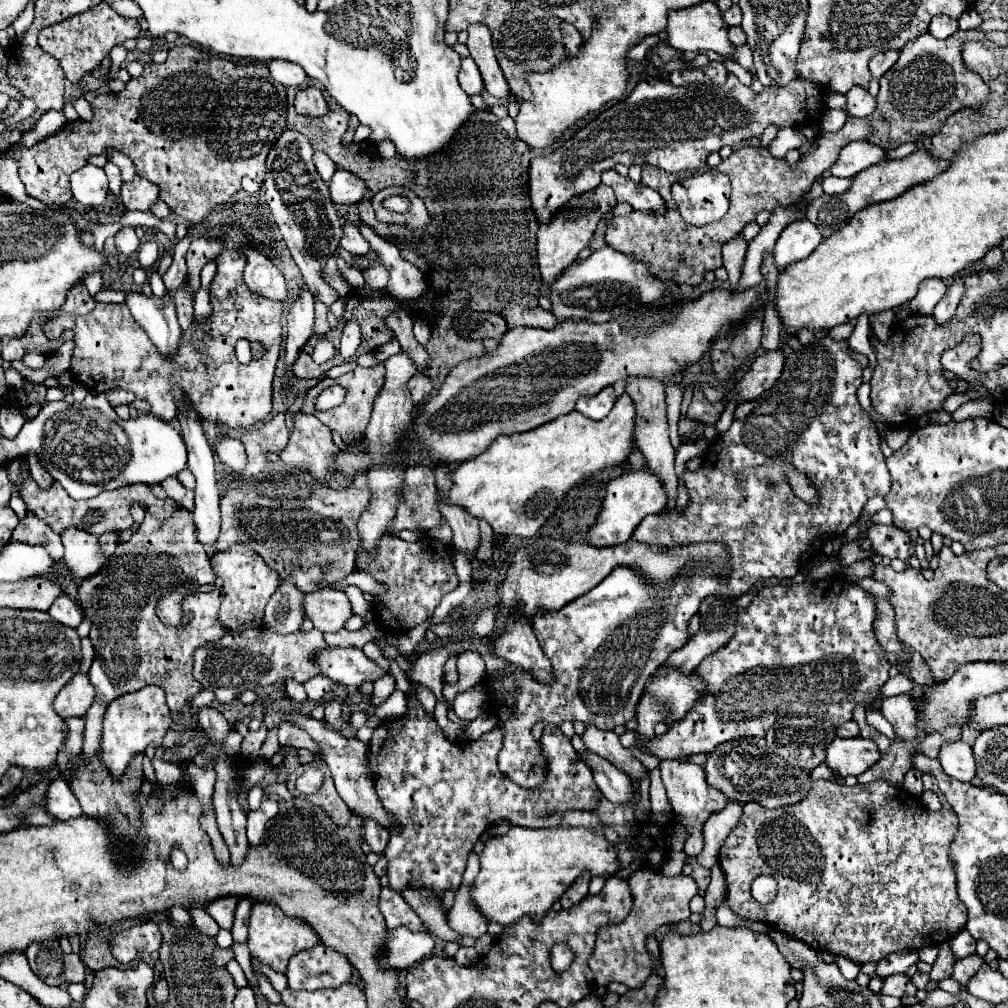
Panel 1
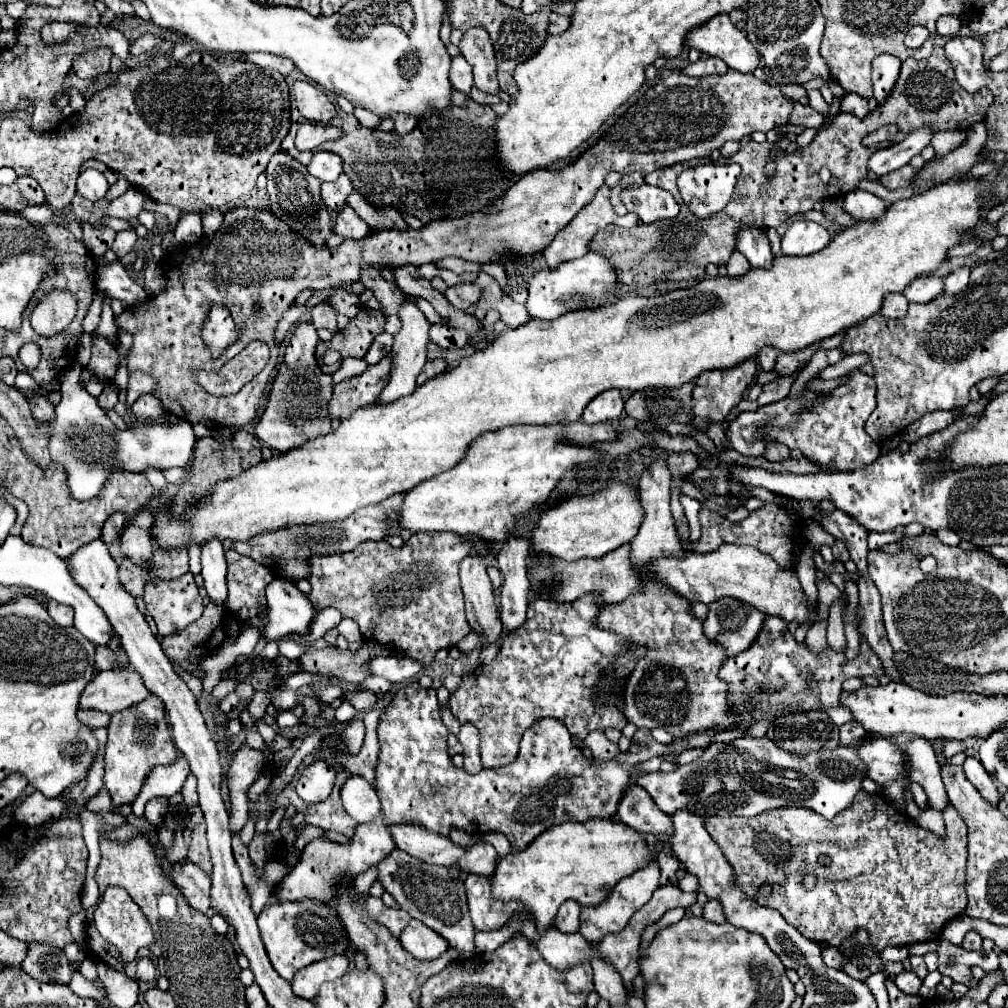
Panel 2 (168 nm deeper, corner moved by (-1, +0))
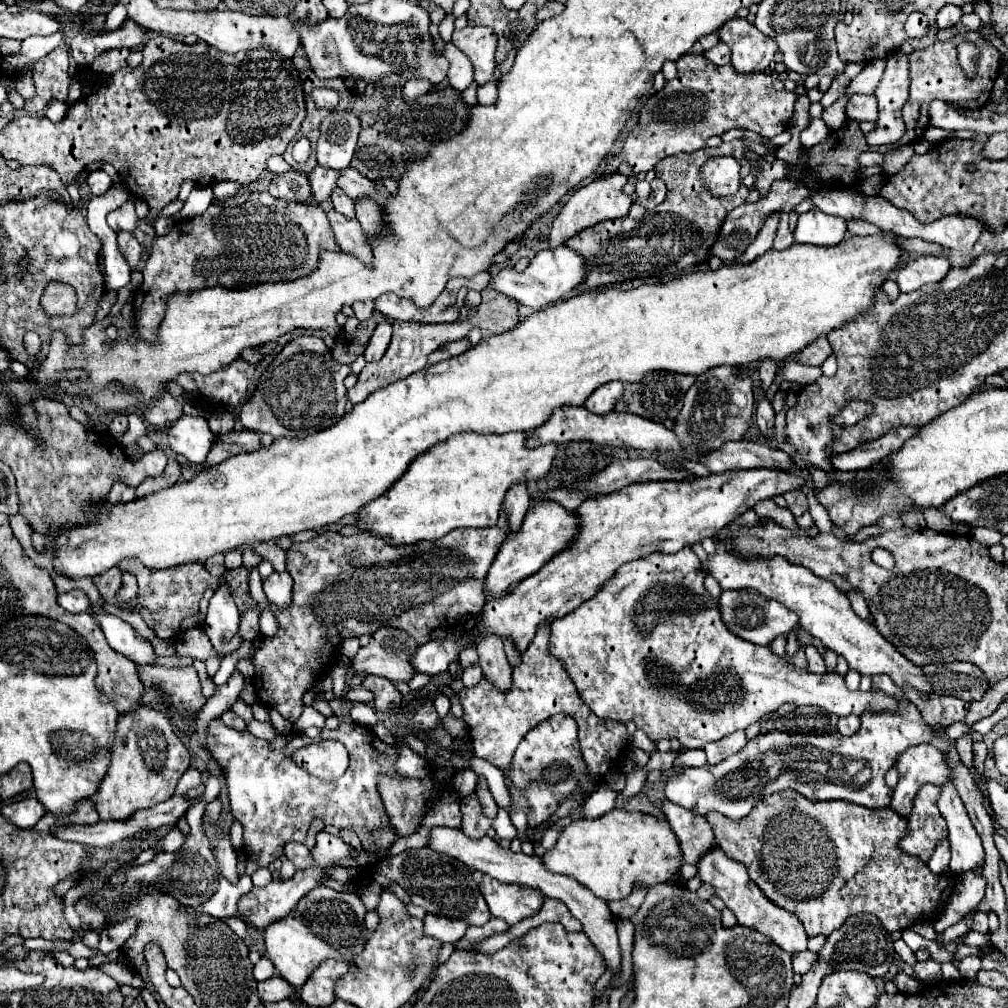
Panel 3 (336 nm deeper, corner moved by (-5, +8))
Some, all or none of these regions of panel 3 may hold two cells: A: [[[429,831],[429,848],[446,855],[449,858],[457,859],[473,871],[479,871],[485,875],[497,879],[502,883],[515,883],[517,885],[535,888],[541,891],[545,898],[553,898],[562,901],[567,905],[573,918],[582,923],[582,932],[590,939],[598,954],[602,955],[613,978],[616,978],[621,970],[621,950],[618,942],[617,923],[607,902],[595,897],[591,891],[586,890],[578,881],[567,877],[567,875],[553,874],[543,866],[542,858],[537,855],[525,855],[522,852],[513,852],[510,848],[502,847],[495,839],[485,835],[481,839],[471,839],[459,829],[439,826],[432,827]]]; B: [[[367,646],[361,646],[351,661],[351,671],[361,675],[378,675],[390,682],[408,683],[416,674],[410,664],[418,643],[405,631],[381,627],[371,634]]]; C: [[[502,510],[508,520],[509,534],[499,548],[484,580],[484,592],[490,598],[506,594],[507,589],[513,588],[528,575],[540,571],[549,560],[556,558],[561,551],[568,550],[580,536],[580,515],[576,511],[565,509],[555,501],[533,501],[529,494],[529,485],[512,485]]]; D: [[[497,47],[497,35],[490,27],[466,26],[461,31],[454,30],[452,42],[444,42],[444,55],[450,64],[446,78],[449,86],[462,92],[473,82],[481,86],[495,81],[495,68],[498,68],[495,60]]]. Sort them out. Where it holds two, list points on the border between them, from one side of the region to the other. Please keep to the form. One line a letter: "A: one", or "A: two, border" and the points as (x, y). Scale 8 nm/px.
A: one
B: one
C: two, border (533, 501), (526, 510), (520, 528), (516, 533), (511, 532), (509, 534)
D: two, border (452, 41), (472, 64), (474, 81)

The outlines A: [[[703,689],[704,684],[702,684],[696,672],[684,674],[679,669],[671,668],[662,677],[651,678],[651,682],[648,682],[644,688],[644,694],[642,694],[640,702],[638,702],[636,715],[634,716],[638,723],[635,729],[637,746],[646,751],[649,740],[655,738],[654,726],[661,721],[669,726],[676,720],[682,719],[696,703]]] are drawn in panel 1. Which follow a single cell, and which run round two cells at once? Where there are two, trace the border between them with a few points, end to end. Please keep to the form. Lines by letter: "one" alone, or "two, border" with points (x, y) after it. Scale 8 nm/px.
A: one

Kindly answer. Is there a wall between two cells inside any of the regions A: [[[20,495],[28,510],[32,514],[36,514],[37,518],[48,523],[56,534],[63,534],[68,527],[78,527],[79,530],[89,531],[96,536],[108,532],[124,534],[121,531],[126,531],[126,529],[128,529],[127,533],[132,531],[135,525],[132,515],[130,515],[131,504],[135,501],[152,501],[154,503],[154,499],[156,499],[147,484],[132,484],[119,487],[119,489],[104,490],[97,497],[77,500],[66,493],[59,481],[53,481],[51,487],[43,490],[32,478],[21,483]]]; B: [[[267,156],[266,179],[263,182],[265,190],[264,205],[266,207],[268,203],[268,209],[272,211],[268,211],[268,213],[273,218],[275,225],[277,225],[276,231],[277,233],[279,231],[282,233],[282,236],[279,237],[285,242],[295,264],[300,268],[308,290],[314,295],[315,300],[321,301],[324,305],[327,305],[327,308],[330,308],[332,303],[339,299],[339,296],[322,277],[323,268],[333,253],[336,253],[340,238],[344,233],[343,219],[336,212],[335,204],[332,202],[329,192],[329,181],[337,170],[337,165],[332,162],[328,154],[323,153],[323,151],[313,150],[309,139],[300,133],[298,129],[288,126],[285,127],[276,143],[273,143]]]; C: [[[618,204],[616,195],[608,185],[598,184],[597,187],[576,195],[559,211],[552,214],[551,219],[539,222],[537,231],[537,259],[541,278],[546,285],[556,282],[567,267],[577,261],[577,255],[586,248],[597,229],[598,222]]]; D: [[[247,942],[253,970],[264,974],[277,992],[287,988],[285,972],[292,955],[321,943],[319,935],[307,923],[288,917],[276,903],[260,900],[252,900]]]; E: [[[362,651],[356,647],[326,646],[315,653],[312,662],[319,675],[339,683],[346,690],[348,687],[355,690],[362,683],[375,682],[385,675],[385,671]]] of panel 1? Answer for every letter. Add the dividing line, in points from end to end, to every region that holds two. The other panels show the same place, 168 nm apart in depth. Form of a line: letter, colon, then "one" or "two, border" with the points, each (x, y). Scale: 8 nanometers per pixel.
A: one
B: two, border (315, 151), (312, 154), (315, 170), (328, 182)
C: one
D: two, border (252, 958), (265, 963), (274, 971), (284, 973)
E: one

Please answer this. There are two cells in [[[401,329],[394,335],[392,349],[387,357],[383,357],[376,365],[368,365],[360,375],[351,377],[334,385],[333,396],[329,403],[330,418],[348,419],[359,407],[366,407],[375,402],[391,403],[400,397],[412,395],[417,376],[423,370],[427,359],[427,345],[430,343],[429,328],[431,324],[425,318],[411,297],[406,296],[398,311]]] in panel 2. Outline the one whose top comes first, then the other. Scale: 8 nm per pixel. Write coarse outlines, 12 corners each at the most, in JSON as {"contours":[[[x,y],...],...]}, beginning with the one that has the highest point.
{"contours":[[[411,297],[398,311],[392,368],[378,403],[412,395],[431,324]],[[391,354],[334,385],[330,418],[348,419],[378,402]]]}

